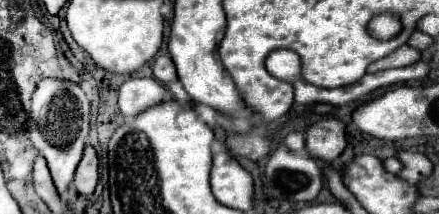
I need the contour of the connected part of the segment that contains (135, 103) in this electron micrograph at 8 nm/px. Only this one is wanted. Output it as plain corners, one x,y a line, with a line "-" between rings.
132,77
124,81
118,89
118,107
126,119
136,117
142,109
148,109
152,103
164,101
166,91
154,79

